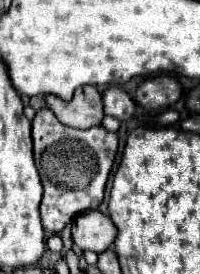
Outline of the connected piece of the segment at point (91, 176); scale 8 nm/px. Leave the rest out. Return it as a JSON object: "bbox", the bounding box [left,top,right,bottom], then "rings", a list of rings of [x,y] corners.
{"bbox":[31,108,119,234],"rings":[[[49,108],[37,110],[31,122],[31,134],[35,146],[35,164],[45,188],[41,202],[43,228],[51,234],[59,234],[71,220],[75,220],[75,216],[99,208],[103,202],[105,182],[117,156],[119,136],[103,126],[93,126],[87,130],[63,126]]]}

